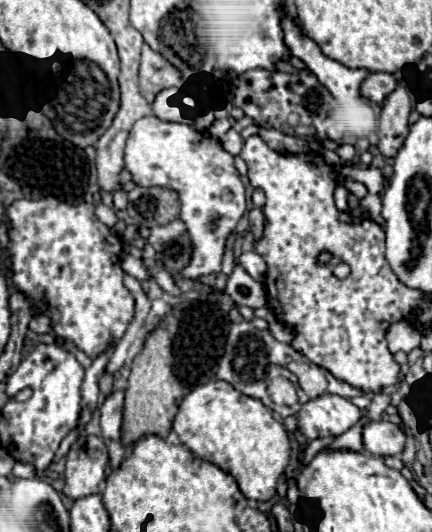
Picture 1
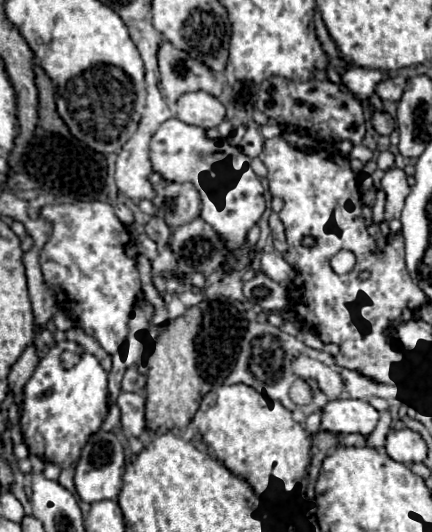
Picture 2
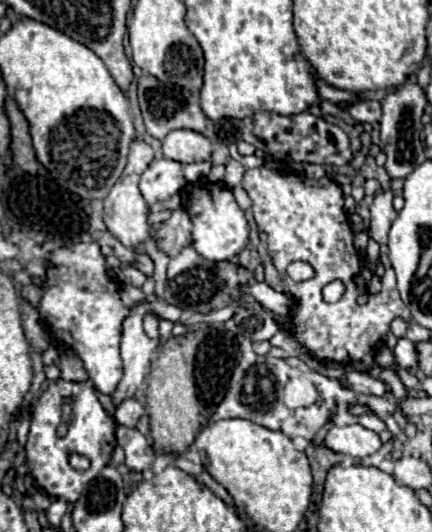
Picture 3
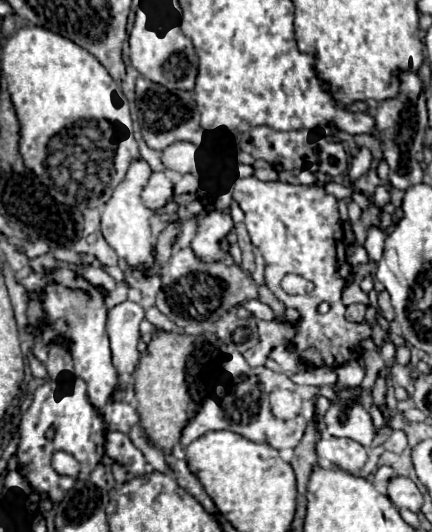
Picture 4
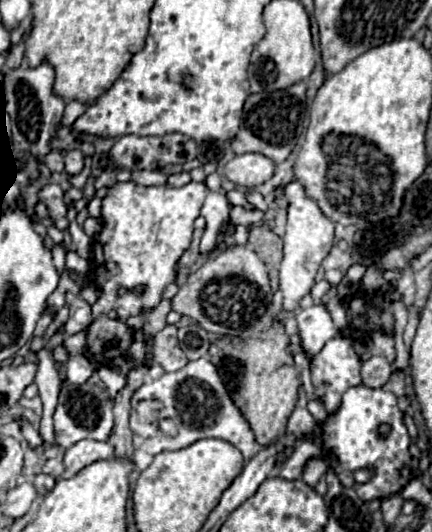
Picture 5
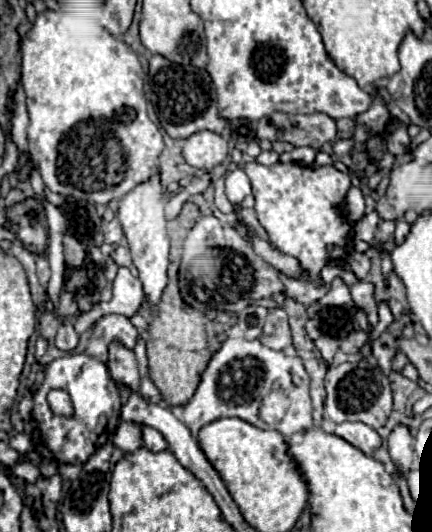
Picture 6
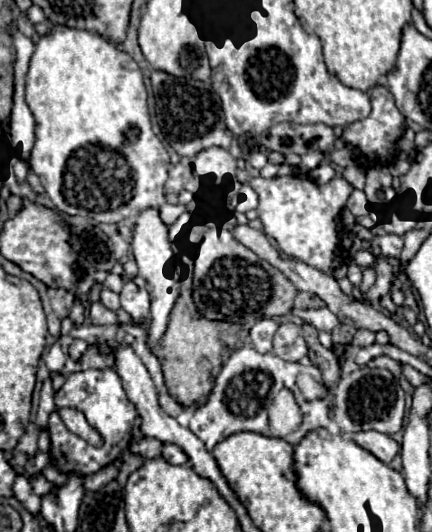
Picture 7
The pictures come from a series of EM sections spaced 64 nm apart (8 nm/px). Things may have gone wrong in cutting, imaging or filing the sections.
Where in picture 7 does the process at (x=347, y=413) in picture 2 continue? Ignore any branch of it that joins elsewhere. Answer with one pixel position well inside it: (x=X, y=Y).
(x=381, y=446)

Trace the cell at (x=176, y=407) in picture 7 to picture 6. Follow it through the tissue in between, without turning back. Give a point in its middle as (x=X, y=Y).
(x=148, y=390)

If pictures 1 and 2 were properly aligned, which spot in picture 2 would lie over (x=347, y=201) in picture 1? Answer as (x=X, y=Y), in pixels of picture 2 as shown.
(x=369, y=204)

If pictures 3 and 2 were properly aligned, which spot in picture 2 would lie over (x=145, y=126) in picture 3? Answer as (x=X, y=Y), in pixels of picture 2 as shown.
(x=162, y=89)

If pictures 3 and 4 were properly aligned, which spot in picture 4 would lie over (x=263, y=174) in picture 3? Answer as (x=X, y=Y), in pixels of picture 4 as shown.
(x=259, y=185)

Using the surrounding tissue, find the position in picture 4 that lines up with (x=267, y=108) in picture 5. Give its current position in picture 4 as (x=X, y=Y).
(x=171, y=100)

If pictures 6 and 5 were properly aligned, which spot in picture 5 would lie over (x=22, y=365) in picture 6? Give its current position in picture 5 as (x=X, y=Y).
(x=421, y=395)

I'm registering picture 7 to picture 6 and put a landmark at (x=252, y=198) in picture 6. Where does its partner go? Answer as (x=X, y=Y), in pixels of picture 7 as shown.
(x=260, y=211)

